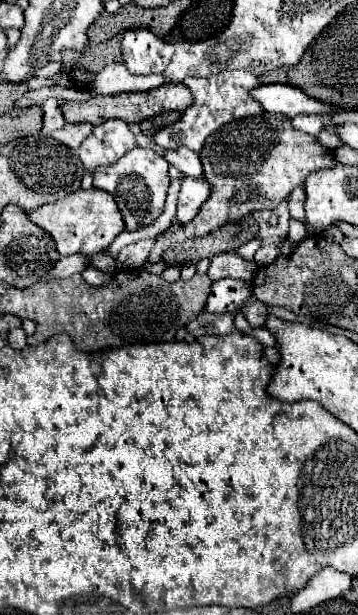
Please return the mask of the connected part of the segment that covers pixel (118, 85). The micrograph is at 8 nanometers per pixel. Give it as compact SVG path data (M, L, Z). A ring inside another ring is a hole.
M118 62L108 64L104 70L100 70L88 92L92 96L114 96L124 92L146 92L164 84L170 84L170 78L166 78L164 74L134 76L122 66L122 62Z

